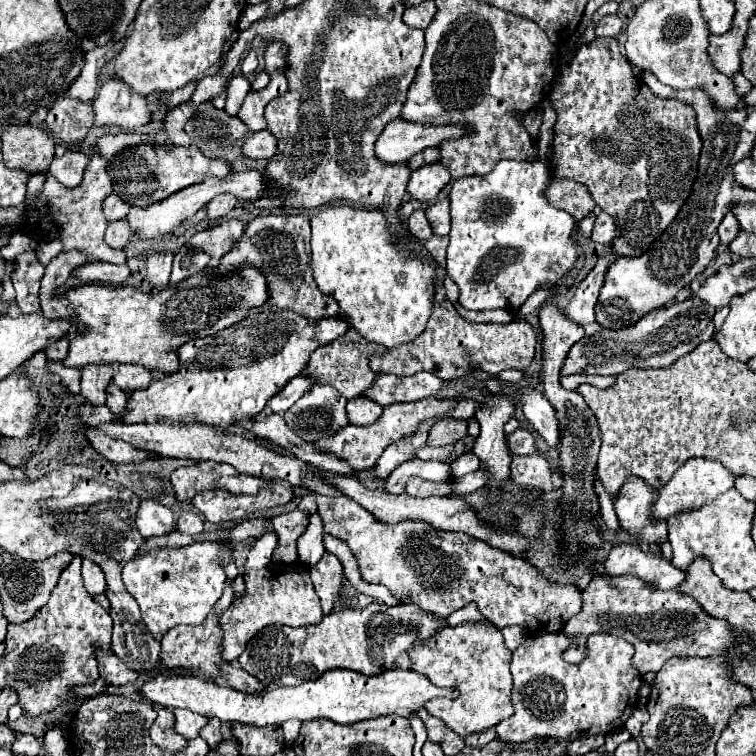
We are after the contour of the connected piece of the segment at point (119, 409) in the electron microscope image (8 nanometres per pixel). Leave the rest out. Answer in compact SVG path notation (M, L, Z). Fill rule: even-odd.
M111 382L111 386L107 386L107 402L105 402L105 406L107 406L113 414L123 414L123 412L125 412L125 404L127 404L127 394L121 392L121 390Z

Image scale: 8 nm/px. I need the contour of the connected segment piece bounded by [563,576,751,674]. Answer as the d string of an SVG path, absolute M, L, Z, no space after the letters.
M593 576L581 594L583 610L565 624L565 634L577 636L577 642L571 638L571 648L563 654L567 662L579 662L585 656L587 636L593 632L611 632L631 642L635 646L631 664L635 664L635 670L641 674L659 672L673 656L719 656L751 640L743 630L737 632L731 628L727 620L709 616L689 594L679 594L677 590L653 590L635 576Z

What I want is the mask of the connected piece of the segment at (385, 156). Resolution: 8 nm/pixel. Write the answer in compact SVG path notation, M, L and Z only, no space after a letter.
M395 118L383 128L383 134L379 134L375 142L375 154L387 164L407 162L413 154L463 134L465 130L459 126L423 126Z

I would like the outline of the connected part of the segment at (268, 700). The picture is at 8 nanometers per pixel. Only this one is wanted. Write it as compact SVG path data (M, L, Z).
M393 668L383 672L381 676L363 676L353 670L329 670L321 678L313 682L305 682L295 688L277 688L263 696L251 696L237 692L229 686L217 686L215 682L191 678L191 676L157 676L141 688L141 692L157 702L165 704L167 708L185 708L197 712L201 716L215 716L221 722L239 722L249 726L281 726L287 720L301 720L307 722L311 718L329 718L339 724L359 722L367 718L381 718L389 714L397 716L411 716L425 706L425 702L433 698L457 698L459 692L456 688L437 688L425 674L413 670Z

